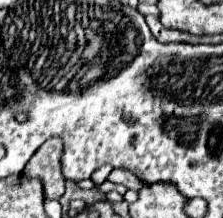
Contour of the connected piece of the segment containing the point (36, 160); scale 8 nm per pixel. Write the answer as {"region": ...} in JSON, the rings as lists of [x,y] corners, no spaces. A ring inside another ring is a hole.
{"region":[[[48,139],[26,163],[24,175],[40,179],[46,199],[60,199],[64,193],[64,179],[60,171],[62,139]]]}

